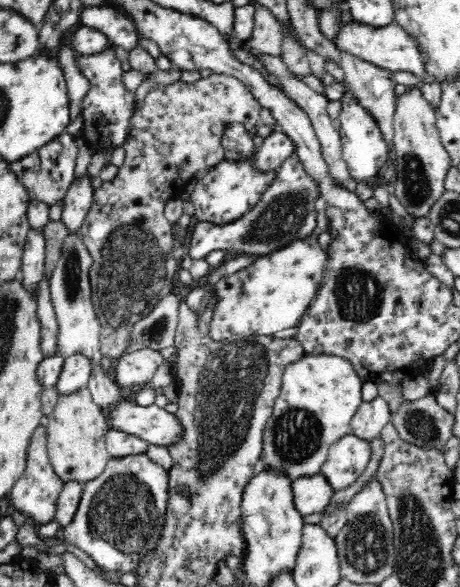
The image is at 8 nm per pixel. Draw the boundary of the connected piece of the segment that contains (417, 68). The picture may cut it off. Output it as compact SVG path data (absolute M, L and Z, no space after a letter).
M351 22L345 25L343 33L339 35L340 50L348 50L349 53L374 63L377 67L394 71L409 71L421 77L426 73L426 63L423 52L415 37L404 30L403 26L393 22L390 25L372 26L362 23Z

